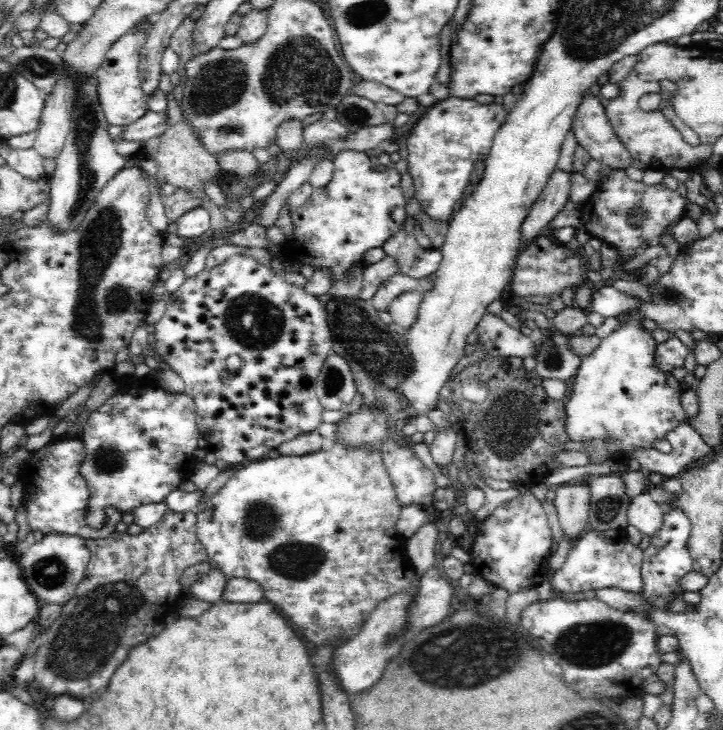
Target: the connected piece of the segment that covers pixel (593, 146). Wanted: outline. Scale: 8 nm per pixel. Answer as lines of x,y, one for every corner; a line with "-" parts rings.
586,92
574,113
571,130
577,144
588,152
593,163
612,170
626,170
632,166
633,159
613,131
604,103
601,96

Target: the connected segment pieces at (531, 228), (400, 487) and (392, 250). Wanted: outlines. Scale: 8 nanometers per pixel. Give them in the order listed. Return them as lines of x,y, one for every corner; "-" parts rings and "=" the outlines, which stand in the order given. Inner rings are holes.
556,170
547,180
546,186
534,201
528,216
521,226
522,244
527,245
545,232
552,218
560,214
560,210
568,207
570,200
570,174
=
389,439
380,446
383,463
402,507
433,505
437,490
432,472
416,457
413,446
396,445
=
406,215
400,232
390,236
382,249
386,255
393,258
400,273
420,279
438,270
442,255
434,248
423,249
420,246
413,233
415,222
414,217

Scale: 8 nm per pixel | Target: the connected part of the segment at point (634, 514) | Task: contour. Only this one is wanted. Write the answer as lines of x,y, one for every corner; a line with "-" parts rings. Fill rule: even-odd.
647,491
638,494
630,502
627,525
636,527
642,535
652,537
662,528
664,509
664,505
654,502

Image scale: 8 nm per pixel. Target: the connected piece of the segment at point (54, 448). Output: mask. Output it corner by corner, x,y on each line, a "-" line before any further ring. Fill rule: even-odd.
60,430
42,448
33,450
28,460
21,467
18,479
23,483
23,507
26,509
28,533
36,531
43,535
61,533
84,539
108,538
116,532
116,525
122,521
123,514
118,508
106,508
107,522
105,528
90,529
86,525
91,488
86,479
80,475
78,466
86,458
86,449
78,436
65,437

